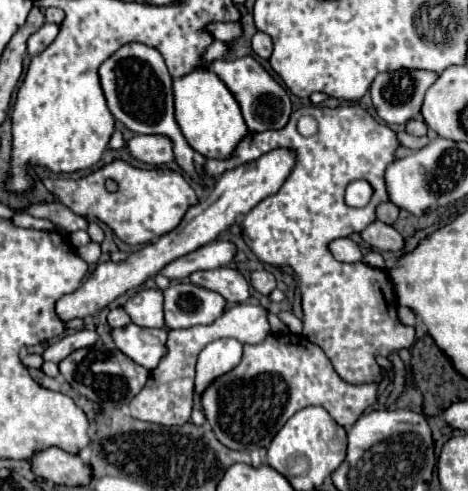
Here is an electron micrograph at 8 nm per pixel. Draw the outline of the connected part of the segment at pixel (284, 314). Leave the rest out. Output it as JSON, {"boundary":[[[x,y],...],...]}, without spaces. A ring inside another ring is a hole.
{"boundary":[[[281,311],[281,313],[279,313],[279,319],[281,319],[293,333],[299,333],[299,331],[301,331],[301,321],[299,321],[291,311]]]}

